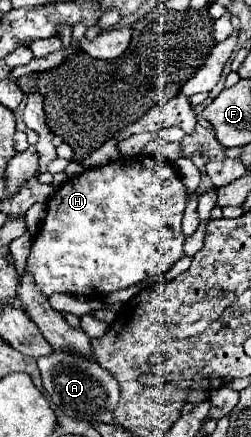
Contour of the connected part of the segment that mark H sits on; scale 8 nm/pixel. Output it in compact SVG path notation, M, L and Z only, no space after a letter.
M135 155L67 179L47 201L47 217L33 239L27 271L45 297L53 293L105 295L145 277L165 275L183 253L183 211L191 195L175 169L153 155Z

